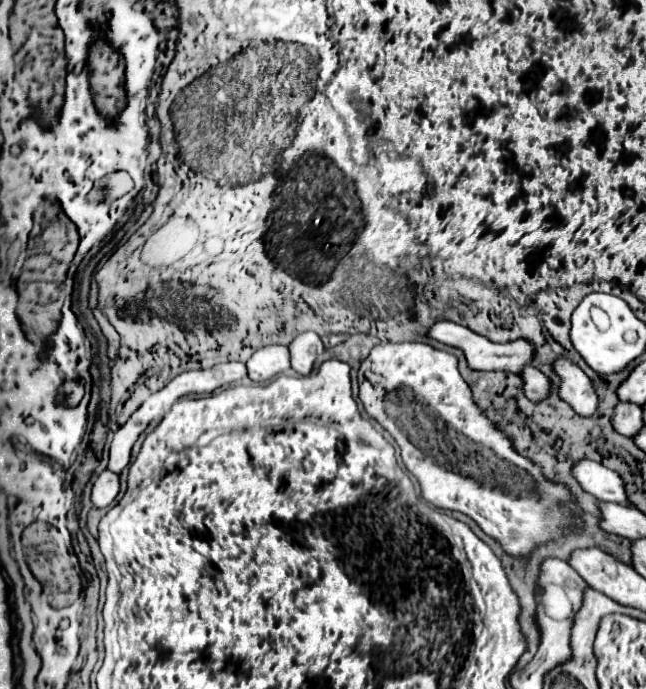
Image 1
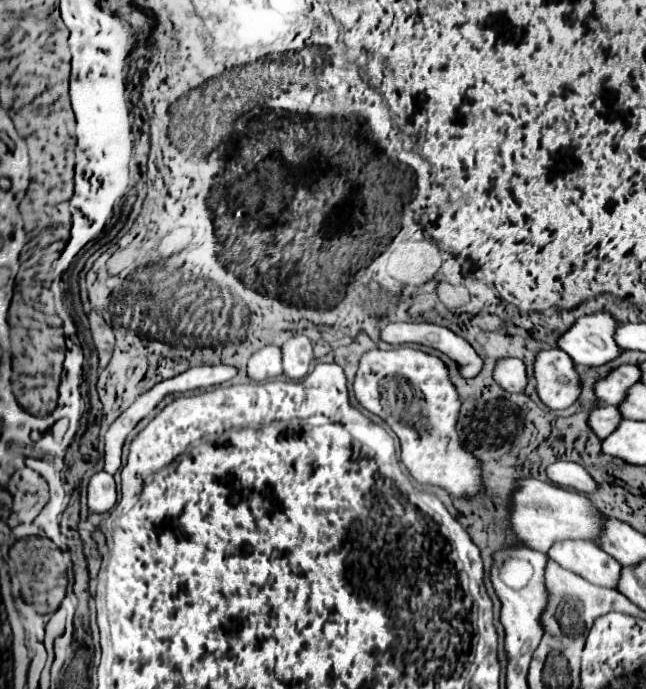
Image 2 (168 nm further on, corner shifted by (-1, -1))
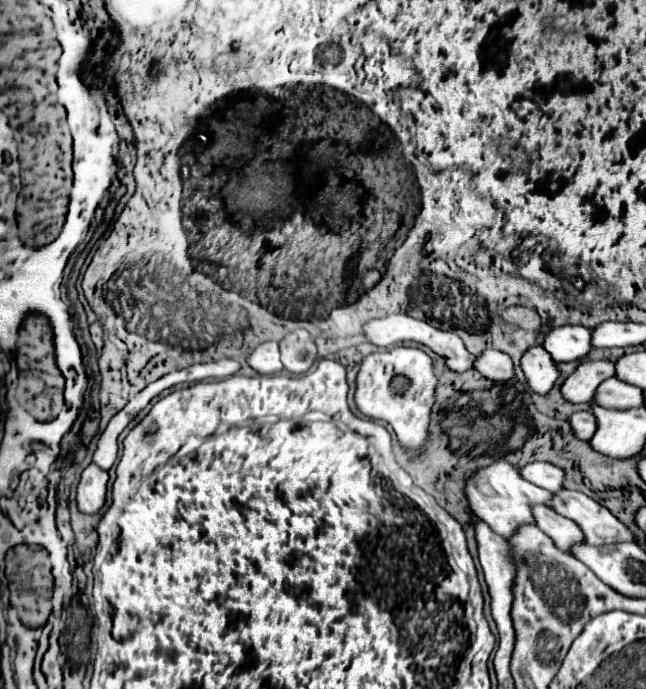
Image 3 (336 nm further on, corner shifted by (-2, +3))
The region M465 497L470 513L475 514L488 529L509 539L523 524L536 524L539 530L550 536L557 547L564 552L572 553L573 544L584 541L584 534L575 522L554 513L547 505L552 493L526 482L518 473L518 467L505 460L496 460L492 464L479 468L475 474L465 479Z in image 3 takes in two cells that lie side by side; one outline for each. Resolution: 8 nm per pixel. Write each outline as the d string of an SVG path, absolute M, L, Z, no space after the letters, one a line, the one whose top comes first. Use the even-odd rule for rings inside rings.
M496 460L492 464L479 468L475 474L465 479L465 497L467 498L470 513L475 514L488 529L509 539L523 524L536 524L533 519L531 506L536 503L546 505L552 498L552 493L526 482L518 473L518 467L505 460Z
M536 503L531 506L534 522L545 535L550 536L557 547L572 553L573 544L584 541L584 534L575 522L554 513L547 505Z

